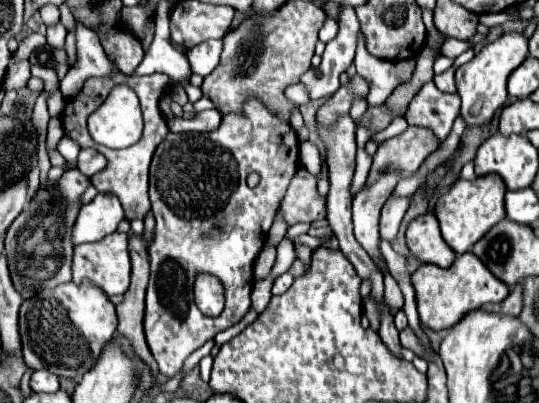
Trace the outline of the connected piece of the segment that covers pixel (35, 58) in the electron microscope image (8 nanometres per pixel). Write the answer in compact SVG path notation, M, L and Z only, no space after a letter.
M44 44L40 48L36 48L30 56L30 62L34 64L42 64L42 66L48 66L48 68L54 68L58 78L62 80L68 72L68 62L66 62L66 50L64 48L54 48L50 44Z

